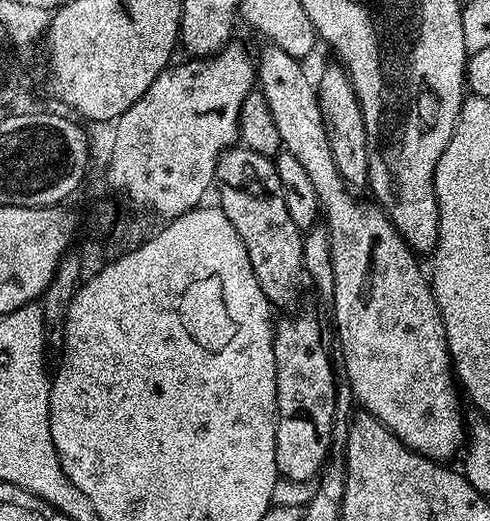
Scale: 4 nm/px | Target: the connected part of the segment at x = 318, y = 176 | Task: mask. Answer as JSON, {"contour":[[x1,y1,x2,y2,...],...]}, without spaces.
{"contour":[[265,43,260,60,255,61,258,90,270,102,270,114,278,125,278,138,283,151,294,154,306,169,314,194,318,194,323,227,328,229,330,258,334,266,334,302,330,313,336,319,338,346,344,355,343,379,352,388,355,403,374,414,410,450,437,462,448,462,466,444,466,419,460,409,462,392,452,371,448,353,448,339,432,293,429,277,416,265,417,253,413,252,398,230,390,222,380,205,371,199,359,200,357,193,338,174,334,154,328,145,320,103,316,97,316,84,304,73,299,59,291,57,273,43]]}

